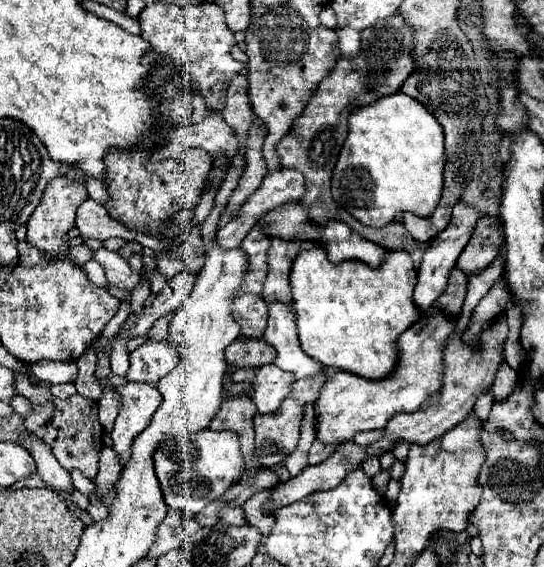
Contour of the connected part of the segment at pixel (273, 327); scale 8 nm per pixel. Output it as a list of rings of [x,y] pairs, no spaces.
[[[273,301],[273,305],[269,305],[269,319],[263,339],[275,347],[275,365],[283,371],[295,373],[297,379],[319,373],[321,363],[309,359],[303,353],[297,341],[297,321],[293,321],[291,309],[285,309],[285,305],[281,305],[279,301]]]

